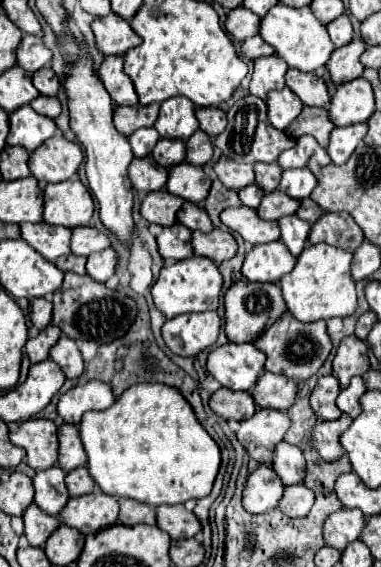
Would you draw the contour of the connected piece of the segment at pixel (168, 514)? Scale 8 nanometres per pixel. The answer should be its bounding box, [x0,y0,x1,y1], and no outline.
[158,505,202,539]

